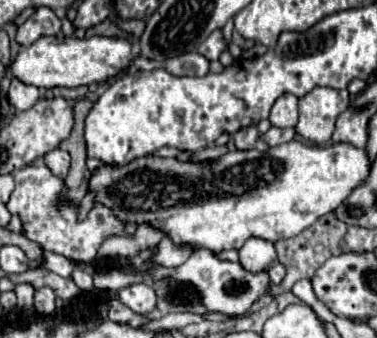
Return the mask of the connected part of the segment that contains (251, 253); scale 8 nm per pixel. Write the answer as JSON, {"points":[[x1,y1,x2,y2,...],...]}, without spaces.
{"points":[[250,237,240,249,240,263,246,271,254,273,270,269,276,263,274,243,260,237]]}

